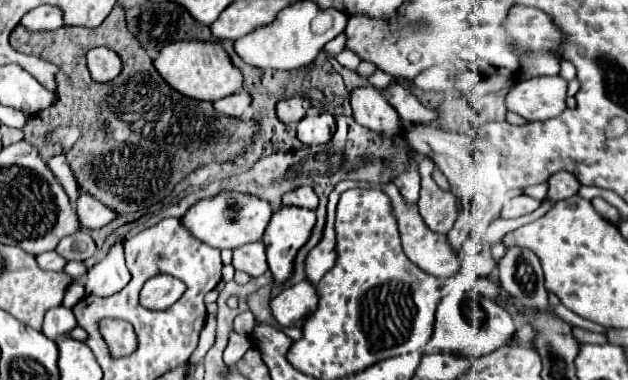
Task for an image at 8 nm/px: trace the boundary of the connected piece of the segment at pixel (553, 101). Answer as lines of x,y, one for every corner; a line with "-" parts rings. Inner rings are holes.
536,76
516,82
506,96
506,106
530,122
556,118
566,108
566,88
568,82
560,76

